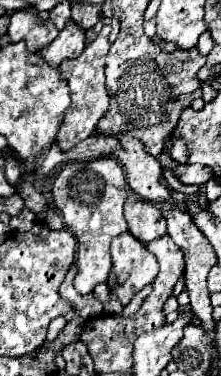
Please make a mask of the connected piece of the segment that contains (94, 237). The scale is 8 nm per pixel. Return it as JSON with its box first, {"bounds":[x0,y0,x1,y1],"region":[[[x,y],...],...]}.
{"bounds":[52,156,128,294],"region":[[[106,156],[88,162],[66,164],[52,184],[52,202],[56,212],[62,216],[66,228],[78,240],[76,254],[76,276],[74,286],[80,294],[90,294],[96,284],[106,282],[110,272],[110,240],[122,232],[126,232],[126,220],[122,214],[122,206],[126,202],[128,188],[122,166]]]}

